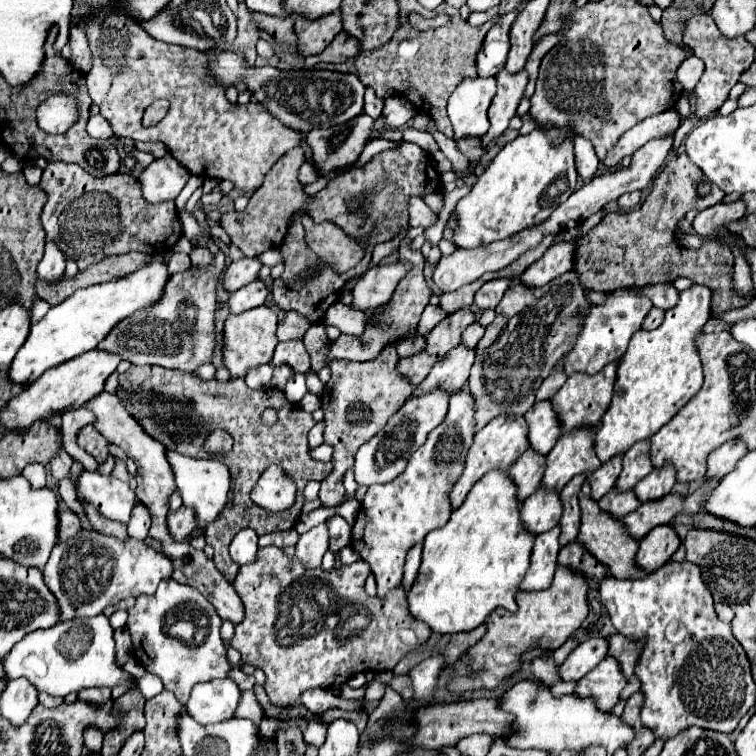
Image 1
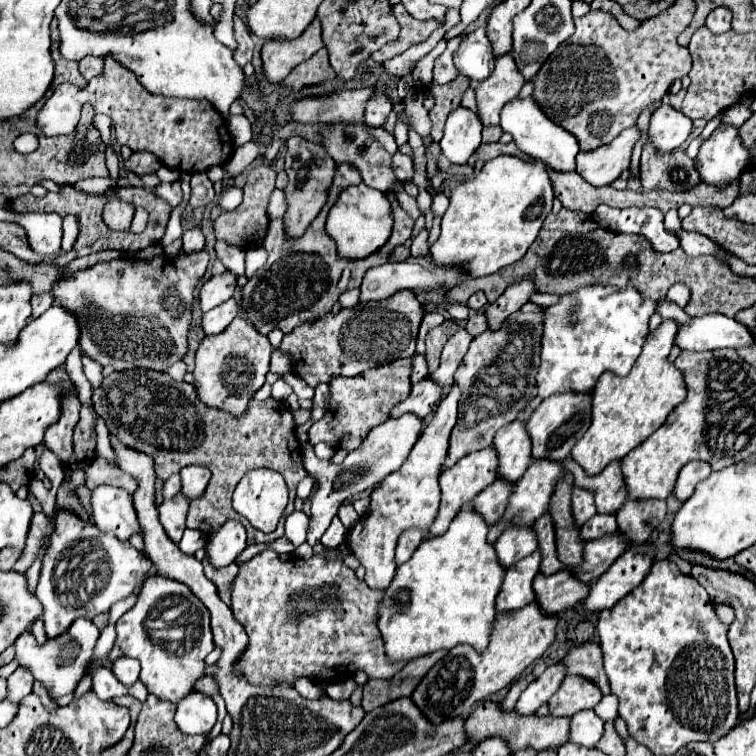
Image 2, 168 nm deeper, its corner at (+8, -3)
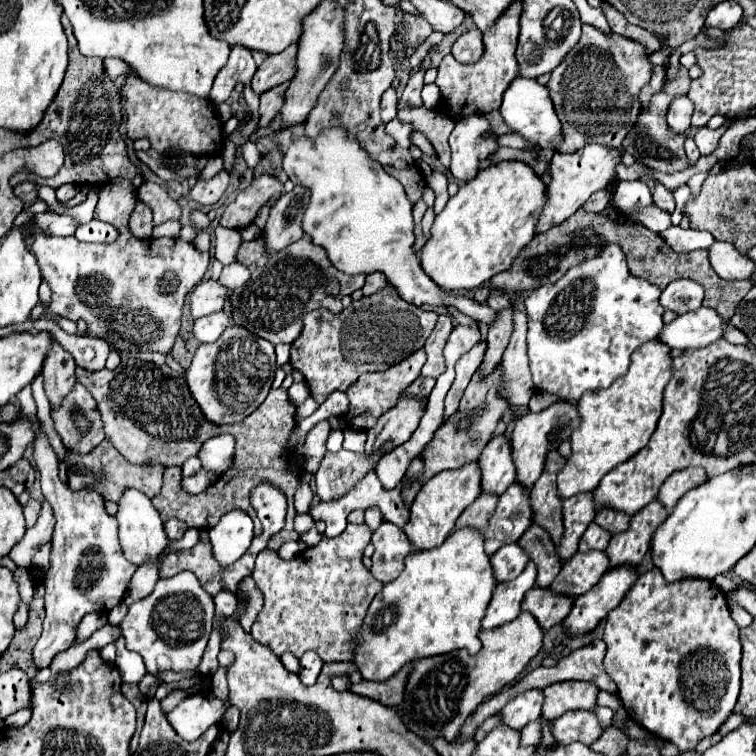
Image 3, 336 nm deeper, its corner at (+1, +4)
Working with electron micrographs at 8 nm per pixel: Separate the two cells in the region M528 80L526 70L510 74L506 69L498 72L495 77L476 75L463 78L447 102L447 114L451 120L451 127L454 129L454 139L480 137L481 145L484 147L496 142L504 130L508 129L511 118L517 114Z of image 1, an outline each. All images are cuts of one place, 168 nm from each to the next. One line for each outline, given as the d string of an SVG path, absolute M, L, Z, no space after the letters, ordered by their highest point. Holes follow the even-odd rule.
M506 69L495 76L497 92L491 100L488 108L489 130L480 137L481 145L486 147L502 135L508 129L511 118L517 113L520 100L523 99L524 89L528 85L526 70L510 74Z
M495 77L463 78L450 95L447 114L454 129L454 139L482 137L489 130L488 108L497 92Z

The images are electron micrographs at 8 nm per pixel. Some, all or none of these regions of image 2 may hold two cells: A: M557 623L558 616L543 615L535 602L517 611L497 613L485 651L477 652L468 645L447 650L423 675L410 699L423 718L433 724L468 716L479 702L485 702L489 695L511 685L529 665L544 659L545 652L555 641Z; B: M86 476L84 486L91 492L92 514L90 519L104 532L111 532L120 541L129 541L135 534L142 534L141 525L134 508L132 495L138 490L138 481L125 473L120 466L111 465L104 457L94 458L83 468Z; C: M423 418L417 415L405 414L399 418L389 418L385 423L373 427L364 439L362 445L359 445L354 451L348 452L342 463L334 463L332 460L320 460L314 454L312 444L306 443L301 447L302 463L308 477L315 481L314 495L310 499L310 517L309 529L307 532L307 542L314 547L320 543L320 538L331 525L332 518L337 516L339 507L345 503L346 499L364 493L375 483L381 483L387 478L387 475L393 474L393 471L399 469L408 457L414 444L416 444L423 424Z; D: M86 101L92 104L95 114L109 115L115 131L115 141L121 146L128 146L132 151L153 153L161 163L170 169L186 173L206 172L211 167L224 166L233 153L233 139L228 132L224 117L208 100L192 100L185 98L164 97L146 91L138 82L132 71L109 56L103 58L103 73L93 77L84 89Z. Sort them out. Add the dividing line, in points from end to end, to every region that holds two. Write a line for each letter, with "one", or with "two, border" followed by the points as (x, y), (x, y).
A: one
B: two, border (92, 490), (98, 485), (110, 484), (124, 489), (131, 495)
C: one
D: one

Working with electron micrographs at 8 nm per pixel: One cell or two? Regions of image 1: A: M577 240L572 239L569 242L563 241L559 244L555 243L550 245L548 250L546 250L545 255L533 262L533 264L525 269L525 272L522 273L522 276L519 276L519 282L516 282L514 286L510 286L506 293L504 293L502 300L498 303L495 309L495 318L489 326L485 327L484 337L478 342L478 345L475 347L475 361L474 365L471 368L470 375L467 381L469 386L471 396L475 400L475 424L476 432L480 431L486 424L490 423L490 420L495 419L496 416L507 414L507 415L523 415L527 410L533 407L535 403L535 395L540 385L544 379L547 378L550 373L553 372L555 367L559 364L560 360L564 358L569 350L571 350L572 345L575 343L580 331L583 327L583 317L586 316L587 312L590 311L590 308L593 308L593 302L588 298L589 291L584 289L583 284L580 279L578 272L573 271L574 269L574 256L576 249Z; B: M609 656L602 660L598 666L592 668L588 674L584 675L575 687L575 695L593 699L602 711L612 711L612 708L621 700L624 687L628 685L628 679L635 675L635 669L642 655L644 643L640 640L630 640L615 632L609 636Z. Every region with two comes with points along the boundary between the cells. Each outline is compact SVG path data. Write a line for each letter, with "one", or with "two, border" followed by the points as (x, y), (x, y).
A: two, border (572, 270), (569, 269), (540, 286), (531, 286), (520, 281)
B: two, border (609, 656), (612, 655), (618, 661), (622, 674), (627, 679)

